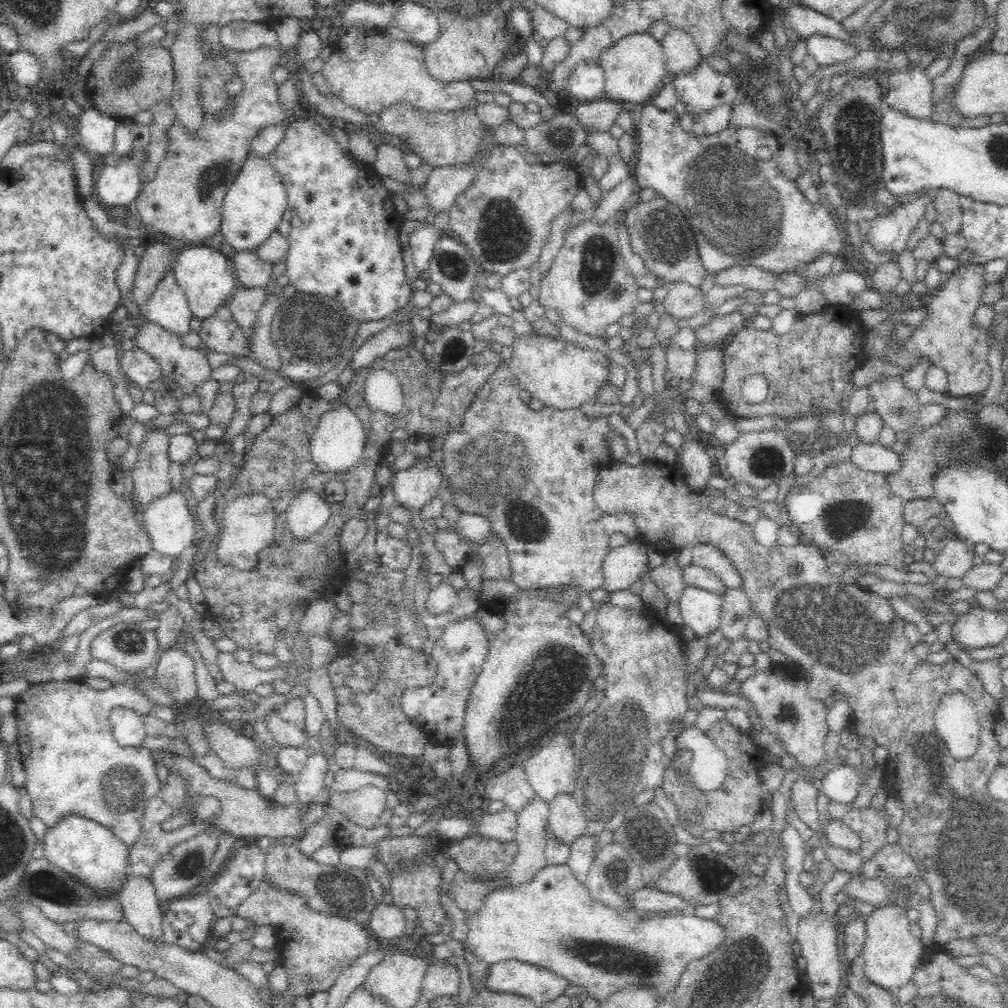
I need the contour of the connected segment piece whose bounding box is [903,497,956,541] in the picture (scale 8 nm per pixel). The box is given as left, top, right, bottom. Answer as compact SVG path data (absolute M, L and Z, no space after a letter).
M938 497L919 498L904 502L903 518L905 523L910 523L918 529L919 535L927 535L929 533L928 522L932 518L938 518L938 526L944 531L944 540L956 538L955 527L945 510L944 504Z

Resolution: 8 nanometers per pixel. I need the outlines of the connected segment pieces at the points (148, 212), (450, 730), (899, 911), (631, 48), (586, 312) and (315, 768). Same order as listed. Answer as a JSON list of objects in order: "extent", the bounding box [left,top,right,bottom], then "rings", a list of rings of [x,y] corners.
[{"extent":[132,48,289,245],"rings":[[[257,48],[251,51],[231,51],[223,57],[233,65],[235,74],[242,80],[242,91],[233,97],[229,97],[220,110],[203,111],[199,127],[192,135],[186,131],[186,125],[180,119],[174,118],[165,130],[167,149],[159,162],[158,170],[154,178],[145,178],[132,206],[136,212],[139,226],[150,226],[156,232],[162,232],[170,238],[176,238],[178,242],[186,242],[189,245],[203,244],[205,240],[216,234],[221,223],[223,212],[223,198],[228,187],[236,181],[238,174],[243,170],[244,162],[250,154],[250,144],[258,136],[260,130],[268,126],[278,126],[284,120],[289,119],[284,111],[284,103],[280,101],[278,84],[272,78],[274,68],[279,65],[279,51],[275,48]]]},{"extent":[400,620,488,750],"rings":[[[473,620],[454,621],[443,628],[438,640],[429,642],[428,651],[438,668],[433,682],[423,687],[405,688],[400,697],[400,706],[407,720],[413,722],[428,741],[450,750],[463,734],[468,695],[488,654],[488,639]]]},{"extent":[861,905,924,993],"rings":[[[904,905],[876,908],[870,916],[866,916],[865,922],[866,937],[861,952],[864,957],[863,973],[872,985],[888,993],[895,993],[910,982],[913,968],[924,952],[924,945],[911,933],[911,922],[907,918],[907,908]]]},{"extent":[599,33,669,107],"rings":[[[633,33],[618,45],[608,48],[599,65],[604,71],[604,97],[622,105],[634,107],[638,103],[650,101],[658,92],[664,81],[669,79],[666,69],[666,55],[659,40],[648,33]]]},{"extent":[538,219,641,347],"rings":[[[590,219],[572,226],[565,232],[562,248],[556,254],[548,272],[541,278],[538,302],[542,307],[555,310],[559,320],[574,330],[600,337],[605,347],[606,328],[618,322],[625,314],[634,312],[641,303],[638,300],[638,288],[632,269],[622,257],[622,248],[620,248],[615,224],[610,220],[604,224],[598,224]]]},{"extent":[295,752,329,806],"rings":[[[311,752],[304,768],[299,772],[295,785],[297,800],[311,806],[321,800],[325,786],[324,776],[329,771],[328,760],[320,752]]]}]

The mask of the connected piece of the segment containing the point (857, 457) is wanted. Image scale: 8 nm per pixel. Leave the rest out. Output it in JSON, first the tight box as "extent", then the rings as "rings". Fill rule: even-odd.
{"extent":[849,442,900,473],"rings":[[[860,442],[852,450],[849,460],[858,470],[874,473],[894,472],[900,466],[900,458],[894,453],[894,450],[885,448],[880,443]]]}

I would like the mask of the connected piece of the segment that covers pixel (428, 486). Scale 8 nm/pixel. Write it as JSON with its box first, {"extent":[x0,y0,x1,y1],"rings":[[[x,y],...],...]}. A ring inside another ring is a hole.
{"extent":[390,456,441,514],"rings":[[[430,456],[418,458],[416,464],[394,473],[390,484],[396,500],[394,505],[416,514],[436,498],[441,484],[441,472]]]}

